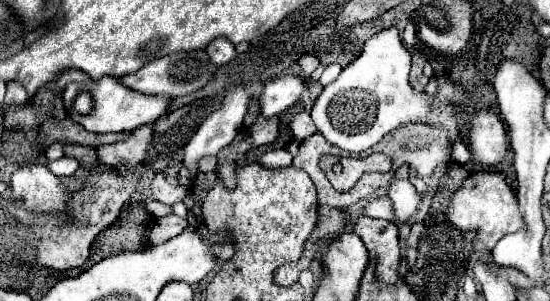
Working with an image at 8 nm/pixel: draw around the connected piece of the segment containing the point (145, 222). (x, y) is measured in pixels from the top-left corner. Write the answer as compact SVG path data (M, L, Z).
M141 203L123 207L119 223L113 223L107 229L103 229L91 243L91 255L89 255L87 263L81 267L81 271L89 269L91 265L95 265L97 261L101 261L105 257L111 257L111 255L117 255L123 251L143 249L145 233L151 227L151 221L153 221L153 217L145 211L145 205L141 205Z

